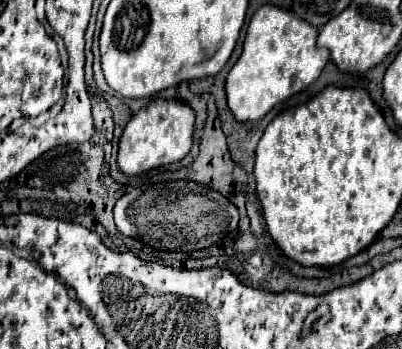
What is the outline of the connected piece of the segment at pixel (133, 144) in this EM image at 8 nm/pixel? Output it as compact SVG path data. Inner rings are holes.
M155 99L137 111L123 129L119 141L119 169L125 175L139 175L141 171L157 169L181 161L193 145L195 111L177 99Z

